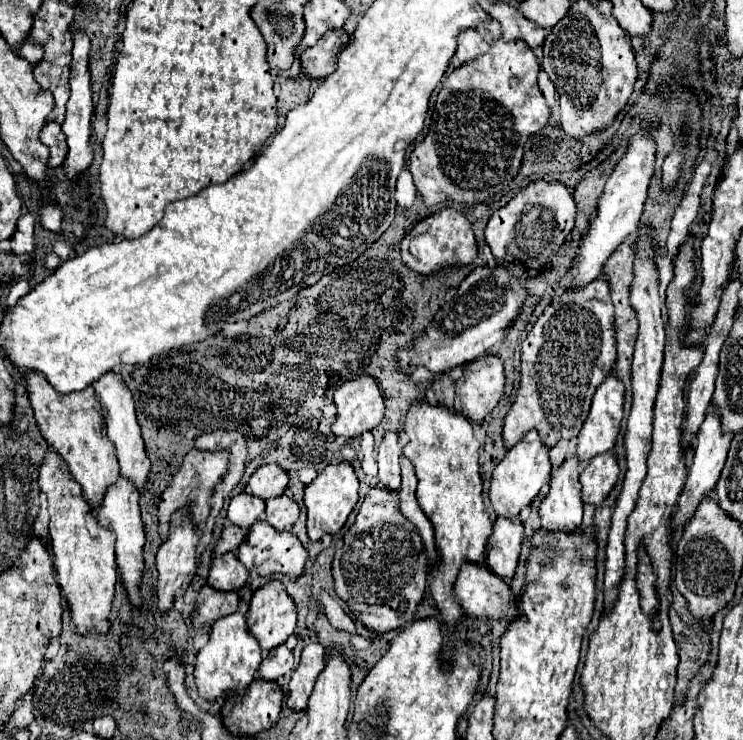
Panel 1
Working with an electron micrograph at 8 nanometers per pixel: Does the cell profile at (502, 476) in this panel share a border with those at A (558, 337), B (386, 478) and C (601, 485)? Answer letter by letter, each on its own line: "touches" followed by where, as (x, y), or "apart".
A: touches (527, 433)
B: apart
C: apart

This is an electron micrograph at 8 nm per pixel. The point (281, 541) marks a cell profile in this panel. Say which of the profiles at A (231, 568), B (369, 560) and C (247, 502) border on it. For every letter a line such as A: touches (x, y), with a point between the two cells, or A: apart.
A: touches (241, 562)
B: apart
C: touches (253, 524)

